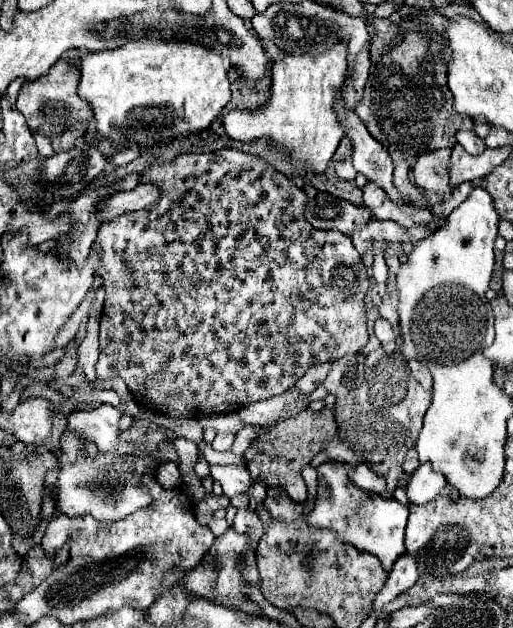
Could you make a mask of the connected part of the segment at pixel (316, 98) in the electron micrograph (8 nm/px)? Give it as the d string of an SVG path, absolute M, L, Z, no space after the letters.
M339 41L319 55L285 55L285 59L275 61L271 99L259 111L229 111L223 119L221 131L237 141L269 137L281 149L289 149L297 163L305 163L311 171L323 173L345 135L333 109L337 89L345 81L345 55L347 45L345 41Z

